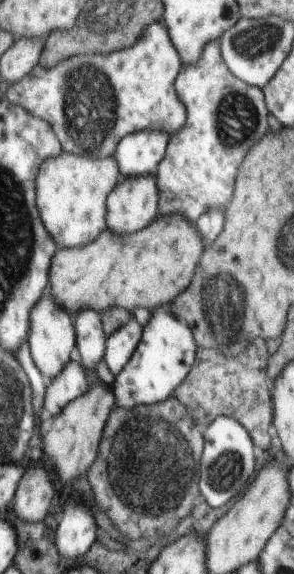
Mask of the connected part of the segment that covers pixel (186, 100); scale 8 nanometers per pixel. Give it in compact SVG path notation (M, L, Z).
M217 41L203 47L202 55L193 65L183 65L174 81L175 93L186 108L186 121L180 131L173 132L166 143L163 157L158 161L155 180L158 183L158 215L177 213L187 221L196 219L207 209L221 209L233 191L233 179L241 161L235 161L235 153L241 157L255 145L267 131L265 93L255 86L243 83L227 69L221 59Z

